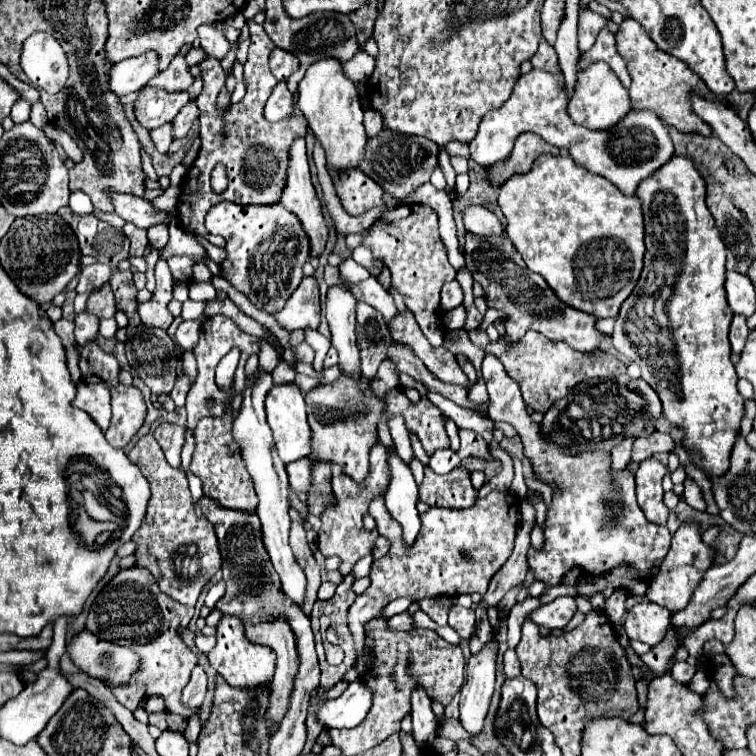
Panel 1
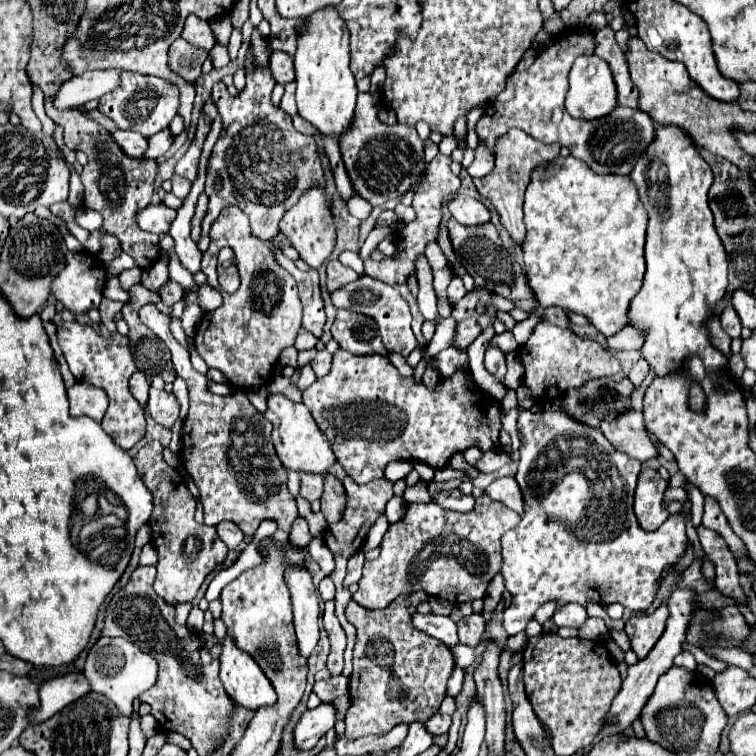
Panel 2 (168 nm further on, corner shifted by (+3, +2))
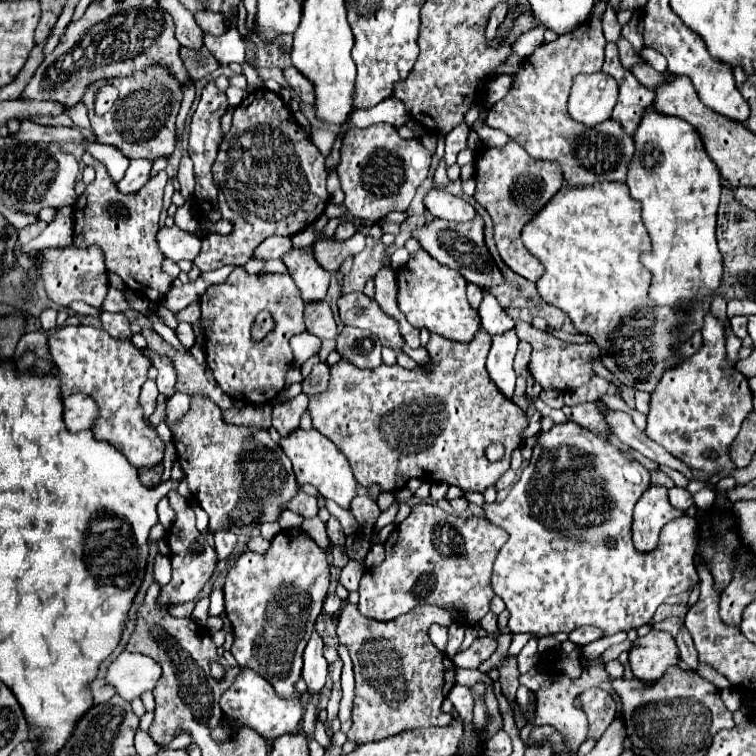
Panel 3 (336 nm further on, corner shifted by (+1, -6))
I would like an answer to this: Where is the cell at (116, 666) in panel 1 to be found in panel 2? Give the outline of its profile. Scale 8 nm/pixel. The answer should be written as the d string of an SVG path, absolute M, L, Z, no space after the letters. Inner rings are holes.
M100 637L98 643L92 647L88 653L86 665L84 665L84 675L88 677L92 691L98 691L106 695L114 705L130 717L132 713L132 701L146 689L150 689L156 683L158 677L158 663L152 655L140 651L132 641L128 639L110 639L110 637Z

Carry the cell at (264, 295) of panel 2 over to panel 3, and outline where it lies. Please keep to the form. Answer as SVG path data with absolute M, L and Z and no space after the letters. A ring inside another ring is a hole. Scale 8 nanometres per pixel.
M236 267L226 283L212 285L200 297L202 317L210 317L212 325L204 331L206 365L214 373L214 379L224 393L236 401L248 405L270 403L284 387L284 375L292 367L294 355L290 349L290 337L304 333L304 301L298 297L298 287L290 275L258 273L248 275L242 267ZM260 311L268 311L274 319L274 329L262 341L252 339L252 325Z

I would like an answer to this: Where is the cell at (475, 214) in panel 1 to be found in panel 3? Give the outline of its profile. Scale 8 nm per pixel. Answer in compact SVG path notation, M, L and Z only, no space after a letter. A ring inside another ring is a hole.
M432 189L426 193L424 205L434 217L446 219L446 221L466 223L476 217L476 209L470 203L466 203L464 199L454 197L446 191L438 191L438 189Z

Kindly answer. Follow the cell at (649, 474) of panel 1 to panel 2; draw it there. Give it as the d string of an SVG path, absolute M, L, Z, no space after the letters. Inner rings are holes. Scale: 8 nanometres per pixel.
M642 469L634 495L634 513L644 531L656 531L668 519L668 511L662 511L662 497L668 485L670 481L658 471Z

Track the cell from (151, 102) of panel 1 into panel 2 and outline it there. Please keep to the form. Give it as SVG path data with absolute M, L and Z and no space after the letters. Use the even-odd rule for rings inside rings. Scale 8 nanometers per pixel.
M122 71L120 85L110 93L98 99L98 111L116 123L122 131L138 131L144 137L152 137L158 131L168 129L172 119L176 117L178 105L178 89L174 83L162 77L150 77L142 73Z

